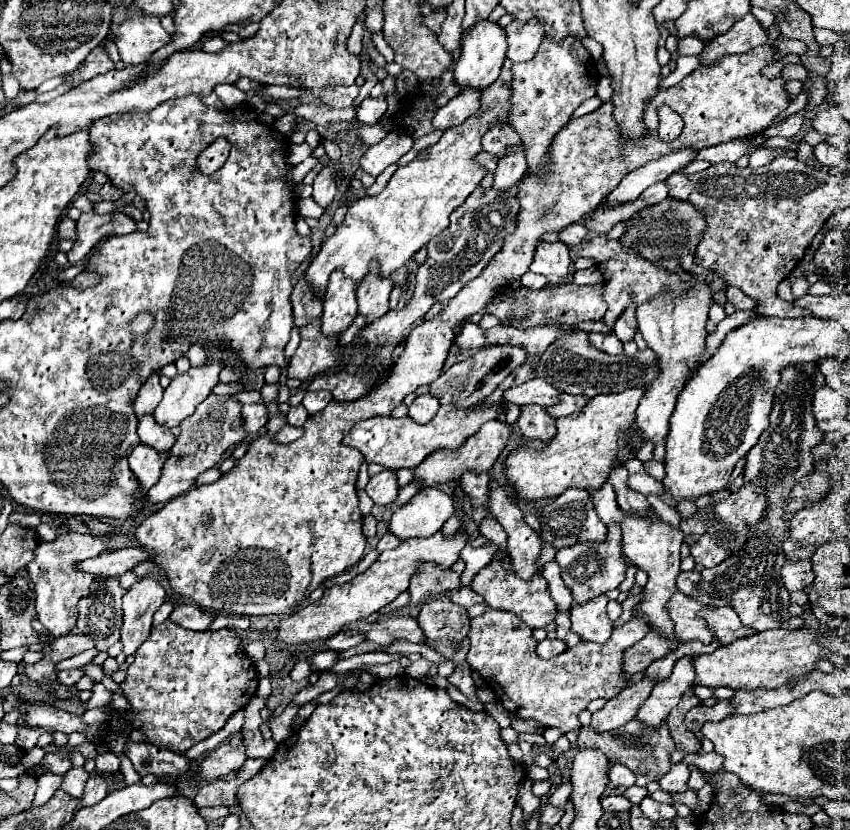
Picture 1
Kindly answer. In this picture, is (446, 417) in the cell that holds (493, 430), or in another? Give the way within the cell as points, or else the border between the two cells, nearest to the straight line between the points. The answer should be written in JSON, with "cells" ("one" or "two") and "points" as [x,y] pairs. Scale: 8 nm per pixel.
{"cells":"two","points":[[414,470],[431,453],[440,448],[459,448],[467,437],[477,433],[487,421],[498,418]]}

